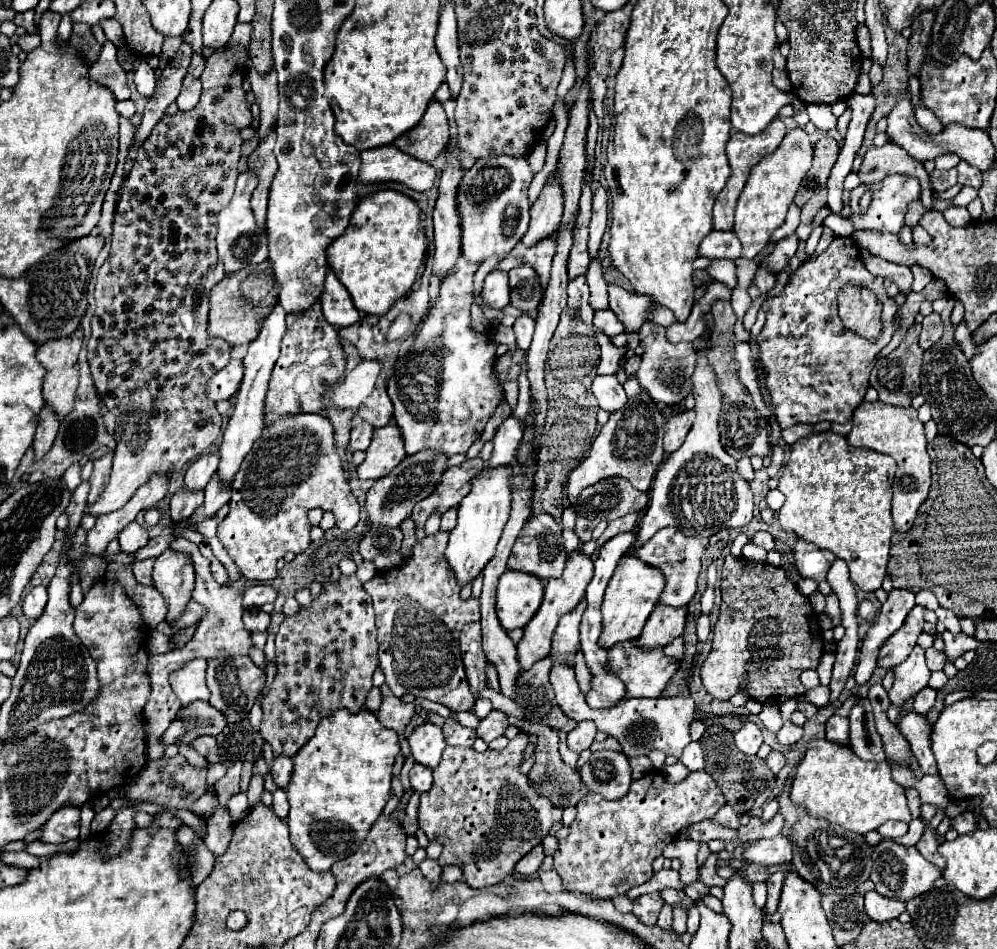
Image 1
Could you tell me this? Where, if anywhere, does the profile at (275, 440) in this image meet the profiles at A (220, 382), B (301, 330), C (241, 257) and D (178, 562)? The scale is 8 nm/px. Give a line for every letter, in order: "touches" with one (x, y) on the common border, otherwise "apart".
A: apart
B: touches (294, 417)
C: apart
D: apart

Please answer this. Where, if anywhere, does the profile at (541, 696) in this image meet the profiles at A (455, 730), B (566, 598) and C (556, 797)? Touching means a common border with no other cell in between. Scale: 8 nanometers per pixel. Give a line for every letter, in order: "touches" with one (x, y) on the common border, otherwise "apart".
A: apart
B: touches (535, 663)
C: touches (542, 724)

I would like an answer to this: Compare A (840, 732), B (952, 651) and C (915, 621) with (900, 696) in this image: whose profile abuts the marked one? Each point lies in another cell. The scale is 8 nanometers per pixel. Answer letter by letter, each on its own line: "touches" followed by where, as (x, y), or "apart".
A: apart
B: apart
C: touches (906, 658)

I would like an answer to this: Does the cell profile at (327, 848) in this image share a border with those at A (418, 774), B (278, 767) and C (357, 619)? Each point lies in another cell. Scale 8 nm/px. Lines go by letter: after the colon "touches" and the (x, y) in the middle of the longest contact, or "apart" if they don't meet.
A: apart
B: touches (291, 773)
C: touches (321, 720)

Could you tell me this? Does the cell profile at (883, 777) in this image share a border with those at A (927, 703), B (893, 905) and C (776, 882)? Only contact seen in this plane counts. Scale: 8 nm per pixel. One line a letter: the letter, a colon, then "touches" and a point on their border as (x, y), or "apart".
A: apart
B: apart
C: apart

